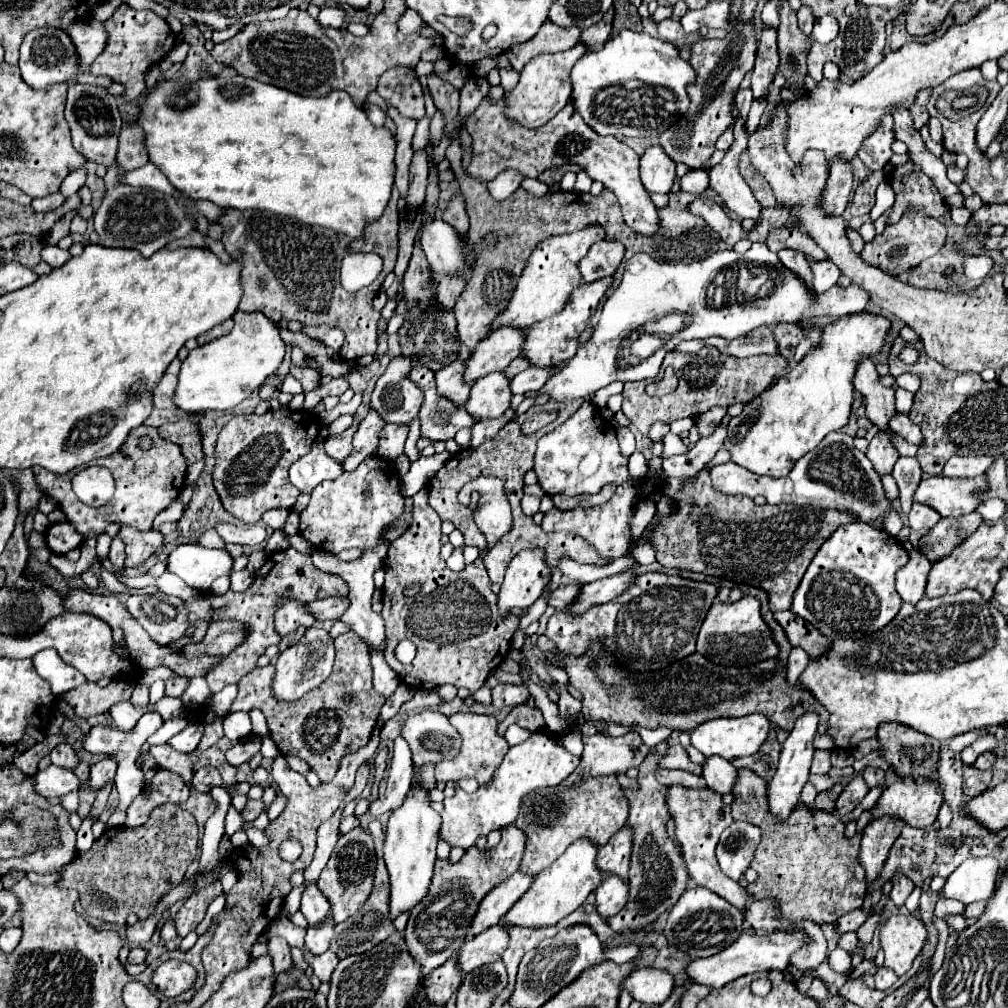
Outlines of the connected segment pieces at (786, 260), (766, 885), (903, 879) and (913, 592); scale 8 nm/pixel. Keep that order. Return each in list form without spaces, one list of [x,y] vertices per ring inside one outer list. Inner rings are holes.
[[[784,249],[778,253],[778,259],[784,267],[796,271],[800,275],[800,279],[812,287],[812,269],[808,265],[808,261],[804,259],[804,255],[800,255],[800,251],[792,251],[792,249]]]
[[[738,769],[732,817],[738,821],[750,821],[762,829],[762,841],[752,861],[752,869],[758,877],[746,887],[754,899],[776,897],[782,901],[784,917],[792,921],[812,919],[818,925],[832,923],[860,907],[868,887],[858,859],[862,835],[856,833],[854,837],[846,837],[846,825],[836,815],[816,811],[804,803],[800,803],[784,823],[776,823],[776,819],[768,815],[768,799],[764,799],[764,791],[768,791],[766,779],[758,777],[752,769]]]
[[[892,875],[892,891],[890,891],[890,899],[896,903],[896,905],[904,905],[906,897],[910,895],[914,883],[906,877],[906,875]]]
[[[916,549],[910,551],[910,561],[902,567],[896,575],[896,591],[900,593],[902,601],[918,603],[926,595],[926,577],[932,563],[920,555]]]

